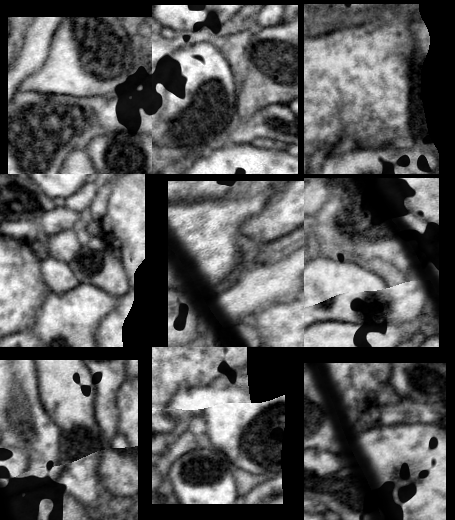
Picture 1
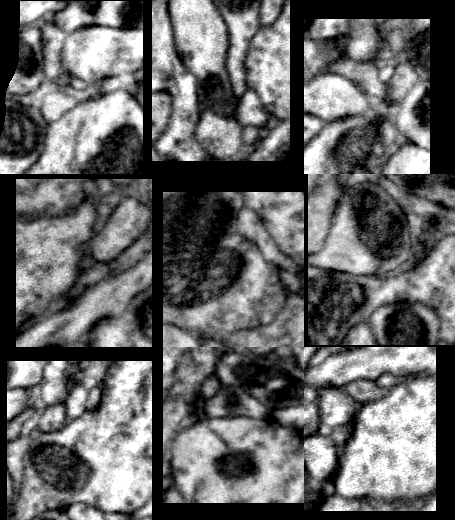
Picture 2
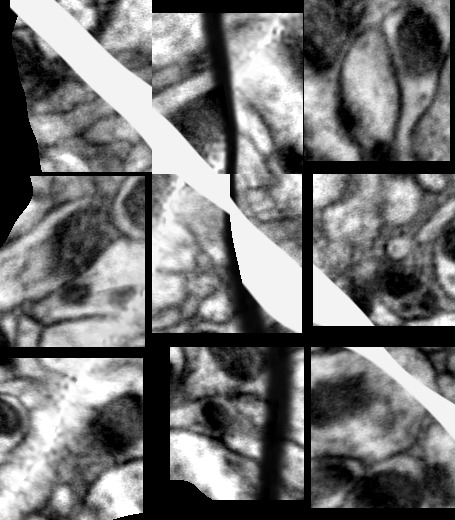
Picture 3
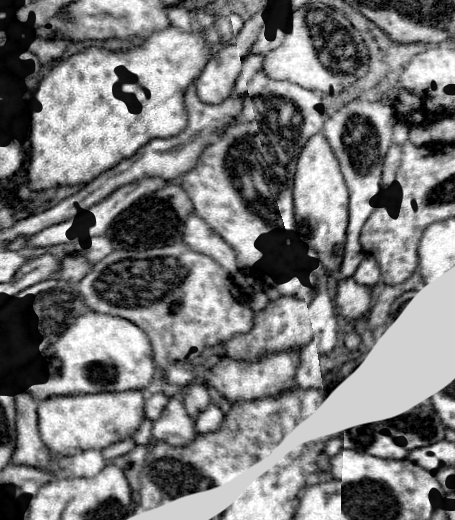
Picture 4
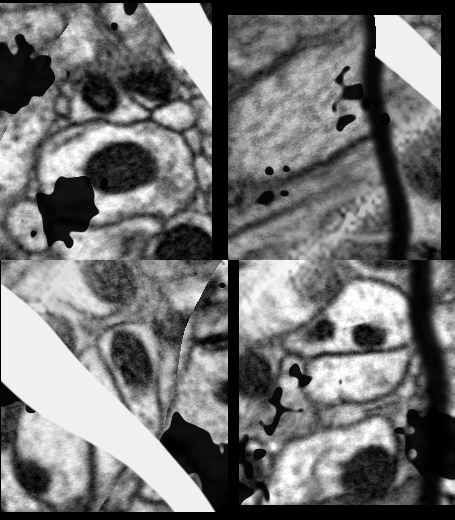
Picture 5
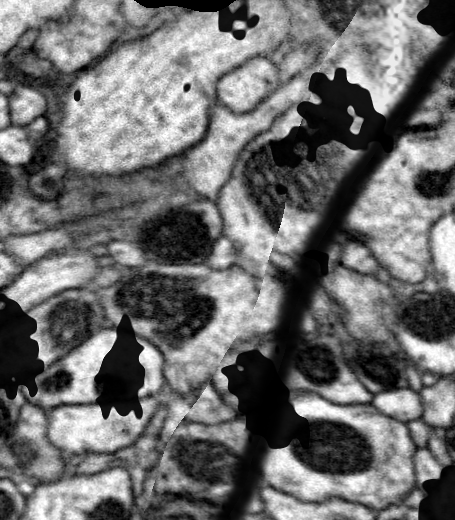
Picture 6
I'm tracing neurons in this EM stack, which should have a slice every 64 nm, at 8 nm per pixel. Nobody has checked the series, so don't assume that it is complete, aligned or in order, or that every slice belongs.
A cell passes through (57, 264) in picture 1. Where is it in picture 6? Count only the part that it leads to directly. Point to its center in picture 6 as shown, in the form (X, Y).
(429, 473)

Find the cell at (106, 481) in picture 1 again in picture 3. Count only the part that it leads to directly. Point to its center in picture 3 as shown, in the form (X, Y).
(403, 201)

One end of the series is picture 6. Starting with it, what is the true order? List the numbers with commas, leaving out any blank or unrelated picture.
6, 5, 4, 3, 2, 1

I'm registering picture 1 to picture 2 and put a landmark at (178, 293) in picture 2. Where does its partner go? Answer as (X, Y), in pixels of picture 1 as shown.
(361, 231)

